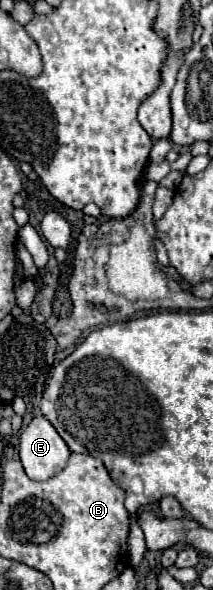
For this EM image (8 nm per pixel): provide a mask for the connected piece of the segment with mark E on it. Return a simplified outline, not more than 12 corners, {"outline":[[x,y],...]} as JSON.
{"outline":[[44,415],[20,435],[20,459],[32,481],[68,463],[70,449]]}

